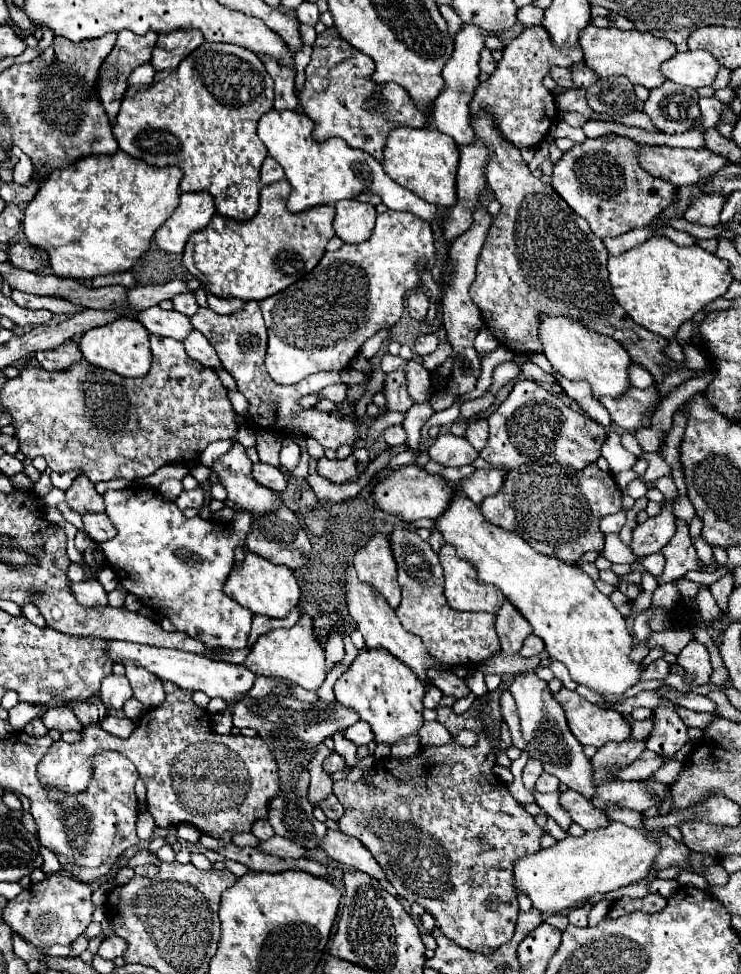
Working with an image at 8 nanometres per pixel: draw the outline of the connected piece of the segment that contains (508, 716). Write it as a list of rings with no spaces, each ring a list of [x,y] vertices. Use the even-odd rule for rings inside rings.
[[[509,691],[503,693],[501,697],[501,715],[503,719],[507,721],[509,729],[511,729],[511,735],[513,735],[513,743],[517,749],[521,749],[521,753],[527,753],[525,749],[525,741],[521,737],[521,727],[519,727],[519,717],[517,717],[517,707],[515,707],[515,699]]]

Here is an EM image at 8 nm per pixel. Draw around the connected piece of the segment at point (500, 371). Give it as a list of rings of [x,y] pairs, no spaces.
[[[513,361],[501,363],[497,365],[497,369],[493,371],[493,385],[491,385],[491,393],[497,393],[505,383],[509,383],[511,379],[515,379],[519,375],[519,367]]]

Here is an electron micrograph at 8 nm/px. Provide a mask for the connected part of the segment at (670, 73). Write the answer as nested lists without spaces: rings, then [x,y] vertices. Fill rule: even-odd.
[[[689,49],[685,53],[677,53],[675,57],[671,57],[661,65],[661,73],[665,79],[693,89],[711,85],[717,71],[719,63],[707,51],[701,49],[695,51]]]

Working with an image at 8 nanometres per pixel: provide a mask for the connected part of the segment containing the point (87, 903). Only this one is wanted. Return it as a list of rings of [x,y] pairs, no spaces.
[[[61,873],[47,875],[41,883],[31,883],[5,905],[3,923],[9,925],[15,935],[35,947],[71,945],[91,923],[91,915],[95,911],[91,893],[93,889],[89,885],[79,883],[73,877]]]

